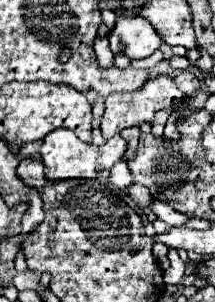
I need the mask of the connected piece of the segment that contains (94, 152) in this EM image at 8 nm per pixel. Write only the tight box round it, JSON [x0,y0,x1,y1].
[41,129,127,179]

